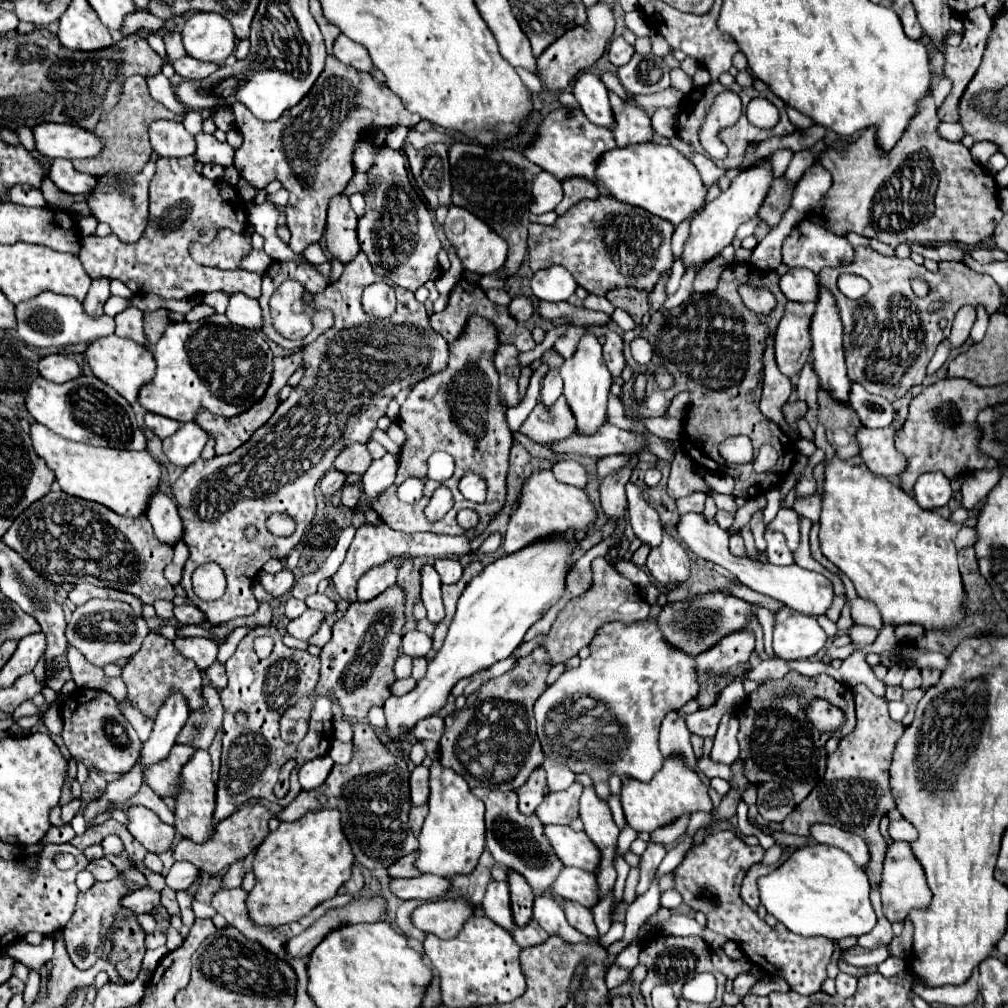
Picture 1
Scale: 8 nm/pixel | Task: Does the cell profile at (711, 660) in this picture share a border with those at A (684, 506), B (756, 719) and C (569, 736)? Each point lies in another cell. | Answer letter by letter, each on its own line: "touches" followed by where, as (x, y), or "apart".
A: apart
B: apart
C: touches (695, 673)

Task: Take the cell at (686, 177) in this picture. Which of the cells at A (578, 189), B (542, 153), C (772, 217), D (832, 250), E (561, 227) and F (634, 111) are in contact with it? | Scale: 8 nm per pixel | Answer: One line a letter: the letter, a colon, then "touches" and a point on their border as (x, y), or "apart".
A: touches (597, 186)
B: touches (598, 160)
C: apart
D: apart
E: touches (640, 207)
F: touches (633, 143)

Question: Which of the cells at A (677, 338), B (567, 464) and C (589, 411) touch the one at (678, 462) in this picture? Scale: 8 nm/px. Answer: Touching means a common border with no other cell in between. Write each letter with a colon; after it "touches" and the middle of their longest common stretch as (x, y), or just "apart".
A: touches (690, 459)
B: apart
C: apart

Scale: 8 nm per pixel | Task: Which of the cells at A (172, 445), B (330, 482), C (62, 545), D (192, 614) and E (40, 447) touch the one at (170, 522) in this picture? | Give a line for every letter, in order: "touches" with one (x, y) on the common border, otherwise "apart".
A: apart
B: apart
C: touches (154, 532)
D: apart
E: touches (148, 500)

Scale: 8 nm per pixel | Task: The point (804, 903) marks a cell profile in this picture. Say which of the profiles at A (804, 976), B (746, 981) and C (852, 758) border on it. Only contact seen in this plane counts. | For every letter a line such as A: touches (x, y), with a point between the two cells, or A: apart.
A: touches (804, 935)
B: apart
C: touches (867, 878)

